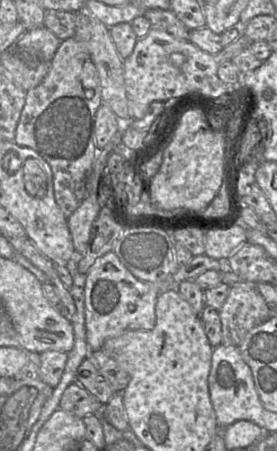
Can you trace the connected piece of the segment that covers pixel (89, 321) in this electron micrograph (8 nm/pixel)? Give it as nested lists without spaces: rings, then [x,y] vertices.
[[[110,251],[98,258],[88,273],[85,282],[85,324],[87,342],[92,350],[101,350],[106,340],[117,337],[129,330],[151,330],[156,325],[156,302],[158,296],[168,290],[178,291],[178,285],[184,280],[194,280],[206,271],[232,272],[228,258],[213,259],[207,255],[194,256],[188,263],[180,264],[177,271],[160,282],[146,282],[135,277],[120,261],[119,257]]]

